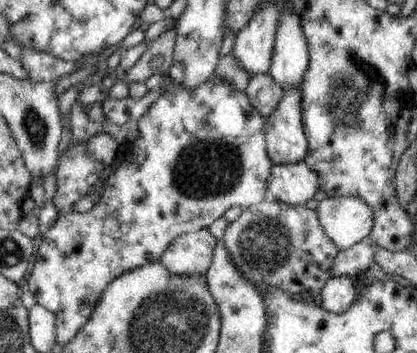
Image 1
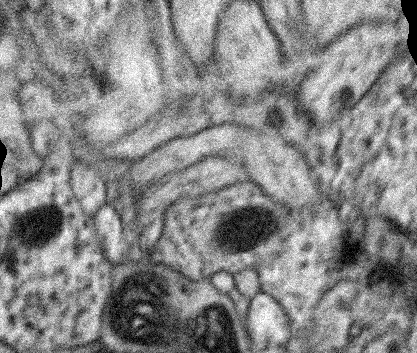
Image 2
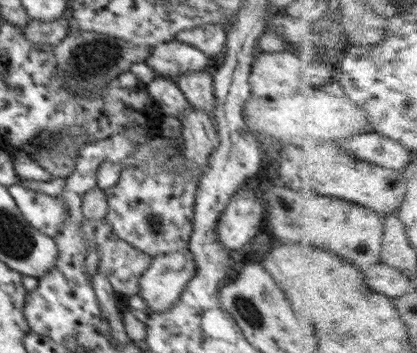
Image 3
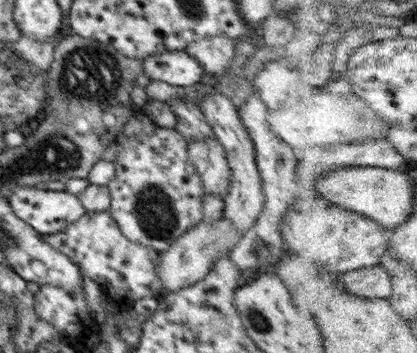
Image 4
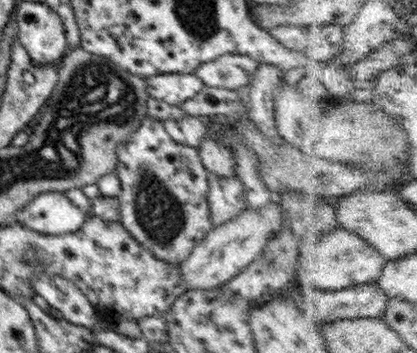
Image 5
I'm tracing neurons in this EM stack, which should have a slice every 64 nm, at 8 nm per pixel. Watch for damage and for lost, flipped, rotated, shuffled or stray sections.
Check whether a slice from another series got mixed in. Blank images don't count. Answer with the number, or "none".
1

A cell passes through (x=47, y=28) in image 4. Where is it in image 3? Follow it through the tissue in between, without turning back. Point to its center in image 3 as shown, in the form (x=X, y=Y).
(x=44, y=0)

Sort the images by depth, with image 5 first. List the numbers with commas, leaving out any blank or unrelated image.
5, 2, 4, 3

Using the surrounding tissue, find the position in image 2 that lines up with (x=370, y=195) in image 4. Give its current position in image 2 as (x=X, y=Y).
(x=195, y=19)

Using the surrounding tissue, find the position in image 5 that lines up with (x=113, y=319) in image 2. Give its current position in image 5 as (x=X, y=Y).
(x=96, y=62)

